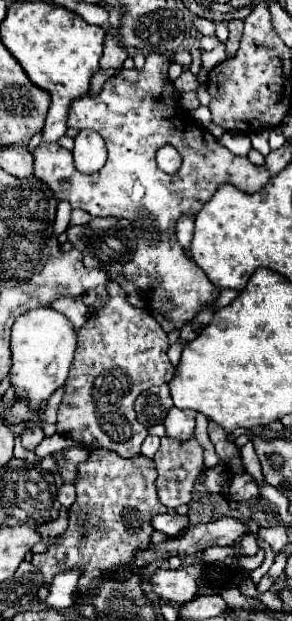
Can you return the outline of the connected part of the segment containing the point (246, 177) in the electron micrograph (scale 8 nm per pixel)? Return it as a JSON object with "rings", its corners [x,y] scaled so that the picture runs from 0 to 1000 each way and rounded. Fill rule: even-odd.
{"rings":[[[507,87],[486,116],[473,116],[466,110],[459,113],[418,110],[404,122],[370,126],[356,132],[356,142],[342,151],[329,155],[295,151],[247,167],[233,193],[274,209],[281,206],[329,209],[370,235],[370,261],[329,280],[260,277],[247,264],[247,248],[226,245],[226,238],[212,238],[199,229],[137,232],[110,245],[110,251],[116,251],[116,283],[158,293],[185,306],[199,322],[233,322],[247,335],[295,338],[322,351],[370,351],[370,348],[411,351],[411,354],[438,351],[445,357],[459,357],[466,367],[486,370],[486,380],[479,380],[486,390],[466,393],[452,419],[418,432],[418,444],[493,470],[514,506],[541,515],[541,522],[568,535],[589,535],[658,519],[671,506],[705,493],[733,490],[733,483],[753,473],[753,467],[733,457],[719,457],[712,444],[664,425],[664,419],[651,419],[637,403],[603,386],[610,351],[623,345],[678,345],[685,335],[719,322],[719,316],[760,296],[795,296],[849,312],[884,309],[925,290],[925,277],[904,267],[870,267],[842,251],[795,248],[781,238],[753,235],[726,216],[705,216],[705,209],[685,200],[671,200],[651,184],[637,187],[637,177],[616,171],[616,161],[596,158],[596,148],[589,148],[596,135],[575,129],[575,119],[568,119],[575,106],[582,103],[568,90]],[[562,232],[589,232],[623,251],[623,267],[589,283],[555,277],[534,264],[534,245]]]}

